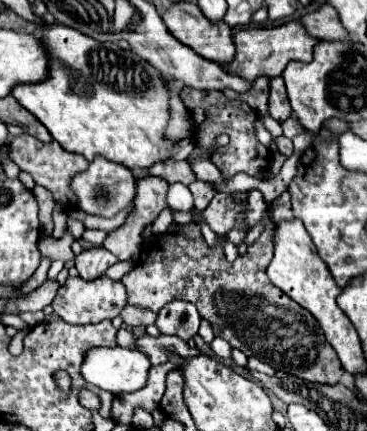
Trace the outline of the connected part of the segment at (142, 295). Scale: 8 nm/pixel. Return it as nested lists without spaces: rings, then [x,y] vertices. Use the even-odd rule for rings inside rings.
[[[267,223],[261,237],[233,263],[225,261],[221,237],[217,247],[209,249],[203,239],[193,241],[177,233],[153,235],[143,241],[137,267],[121,279],[127,289],[127,305],[159,313],[173,299],[191,301],[201,317],[213,325],[215,335],[241,349],[247,357],[259,357],[275,371],[285,371],[305,381],[335,385],[343,369],[335,349],[327,343],[321,327],[317,327],[317,319],[271,285],[267,277],[271,233],[273,223]]]

